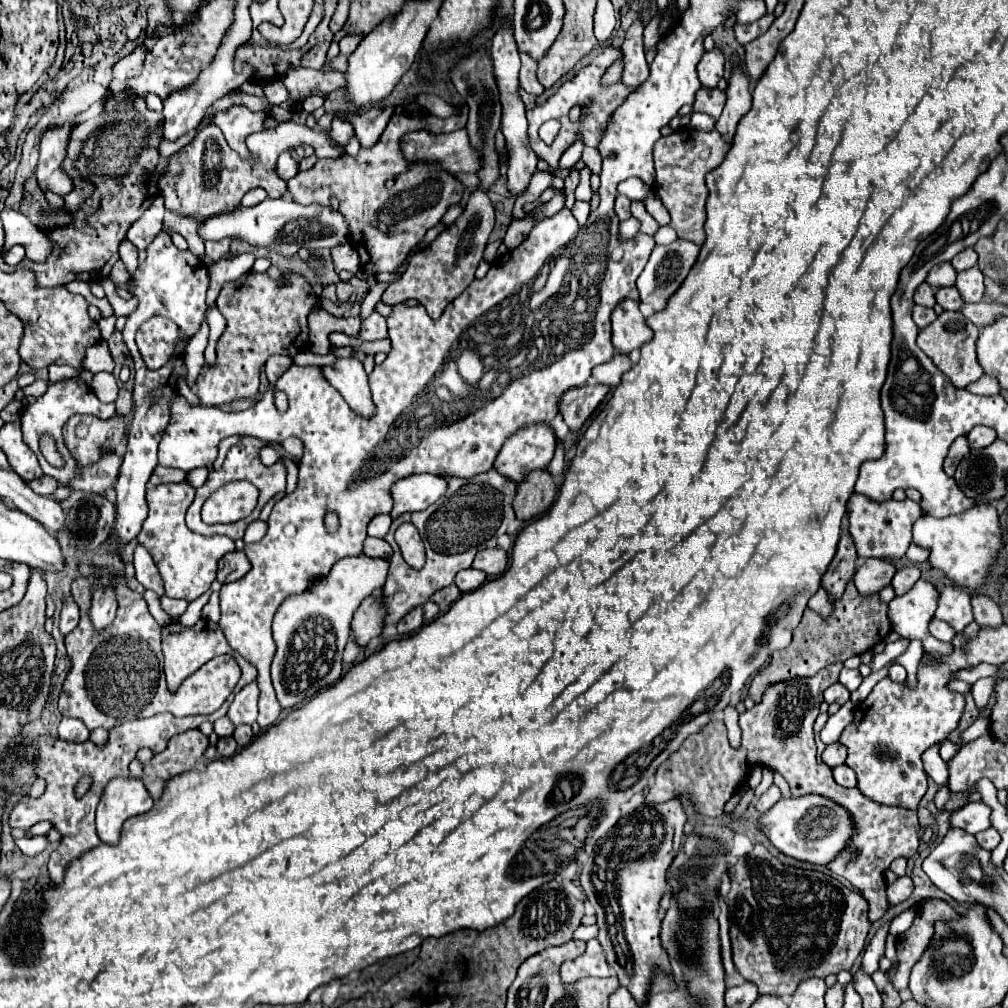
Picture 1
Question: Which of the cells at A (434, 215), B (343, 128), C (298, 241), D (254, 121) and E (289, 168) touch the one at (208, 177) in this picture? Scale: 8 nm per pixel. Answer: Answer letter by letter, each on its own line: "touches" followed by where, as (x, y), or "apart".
A: touches (331, 158)
B: touches (332, 141)
C: touches (220, 212)
D: touches (245, 143)
E: touches (275, 166)

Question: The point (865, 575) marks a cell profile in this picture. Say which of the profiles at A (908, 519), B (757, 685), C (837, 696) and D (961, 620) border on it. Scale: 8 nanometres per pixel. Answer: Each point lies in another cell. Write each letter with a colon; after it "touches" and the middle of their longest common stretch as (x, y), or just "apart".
A: touches (876, 558)
B: touches (860, 593)
C: apart
D: apart

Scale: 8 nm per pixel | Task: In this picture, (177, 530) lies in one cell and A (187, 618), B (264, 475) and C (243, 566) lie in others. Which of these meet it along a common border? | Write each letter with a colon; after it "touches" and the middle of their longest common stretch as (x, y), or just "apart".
A: touches (200, 595)
B: touches (200, 533)
C: touches (219, 560)

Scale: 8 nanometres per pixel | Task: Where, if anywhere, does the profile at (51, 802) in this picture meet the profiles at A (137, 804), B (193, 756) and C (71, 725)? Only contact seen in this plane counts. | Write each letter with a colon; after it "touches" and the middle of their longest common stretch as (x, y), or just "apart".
A: touches (98, 803)
B: touches (173, 736)
C: touches (72, 741)

